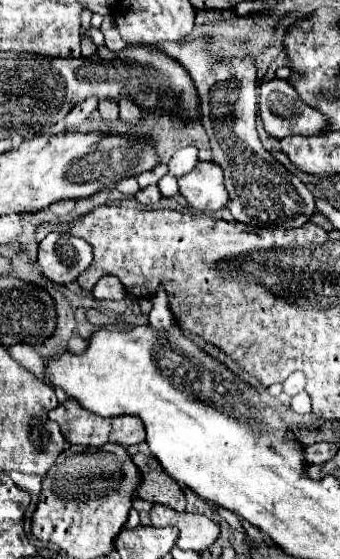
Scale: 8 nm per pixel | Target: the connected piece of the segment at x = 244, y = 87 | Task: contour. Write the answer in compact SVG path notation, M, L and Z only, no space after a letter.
M200 36L188 42L156 44L160 50L176 58L190 72L200 94L202 126L208 132L214 162L222 166L226 176L226 190L230 194L228 210L236 222L256 228L300 228L316 210L316 202L306 184L288 174L260 144L256 132L256 66L252 56L218 60L210 50L210 38Z

